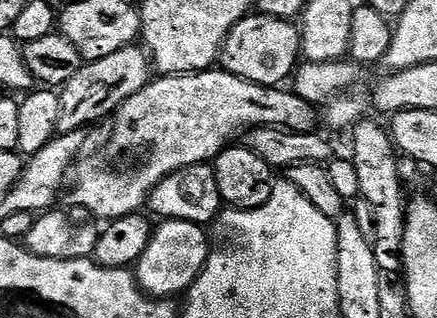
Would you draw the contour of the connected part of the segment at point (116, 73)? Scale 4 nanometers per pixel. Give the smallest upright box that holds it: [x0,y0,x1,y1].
[57,45,150,134]

